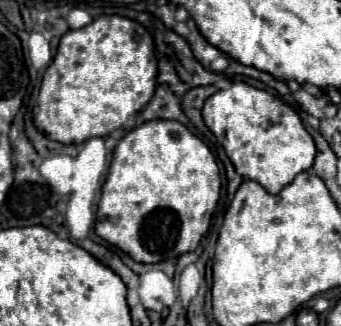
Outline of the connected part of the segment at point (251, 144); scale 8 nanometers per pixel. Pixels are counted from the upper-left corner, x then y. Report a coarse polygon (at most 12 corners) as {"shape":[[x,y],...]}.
{"shape":[[236,82],[204,102],[236,172],[278,194],[314,164],[300,116]]}

